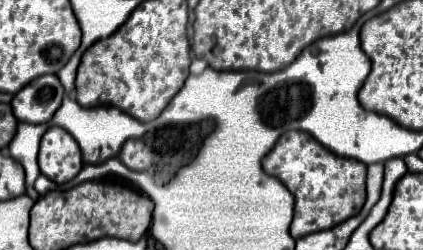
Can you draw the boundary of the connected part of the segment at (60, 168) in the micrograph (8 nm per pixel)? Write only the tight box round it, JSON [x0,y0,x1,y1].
[38,126,84,184]

